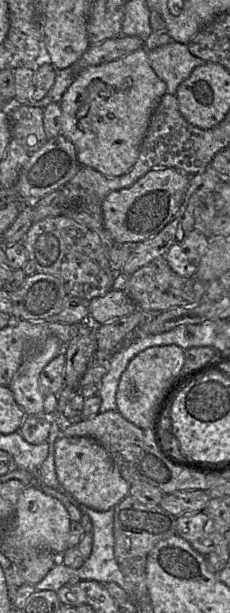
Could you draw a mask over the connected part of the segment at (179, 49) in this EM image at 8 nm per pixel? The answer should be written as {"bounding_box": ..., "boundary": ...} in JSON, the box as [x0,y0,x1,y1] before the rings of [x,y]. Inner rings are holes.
{"bounding_box":[148,41,207,95],"boundary":[[[171,41],[148,51],[150,65],[157,76],[167,85],[167,93],[176,95],[180,84],[192,71],[207,62],[193,56],[187,45]]]}

